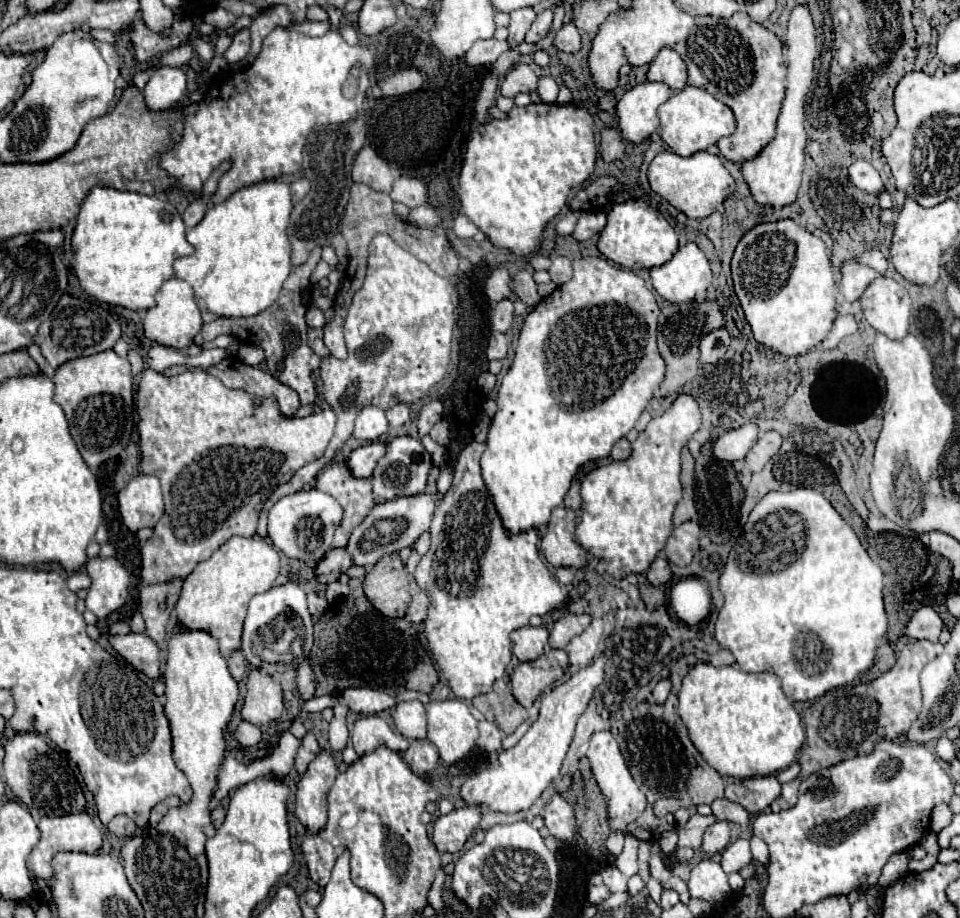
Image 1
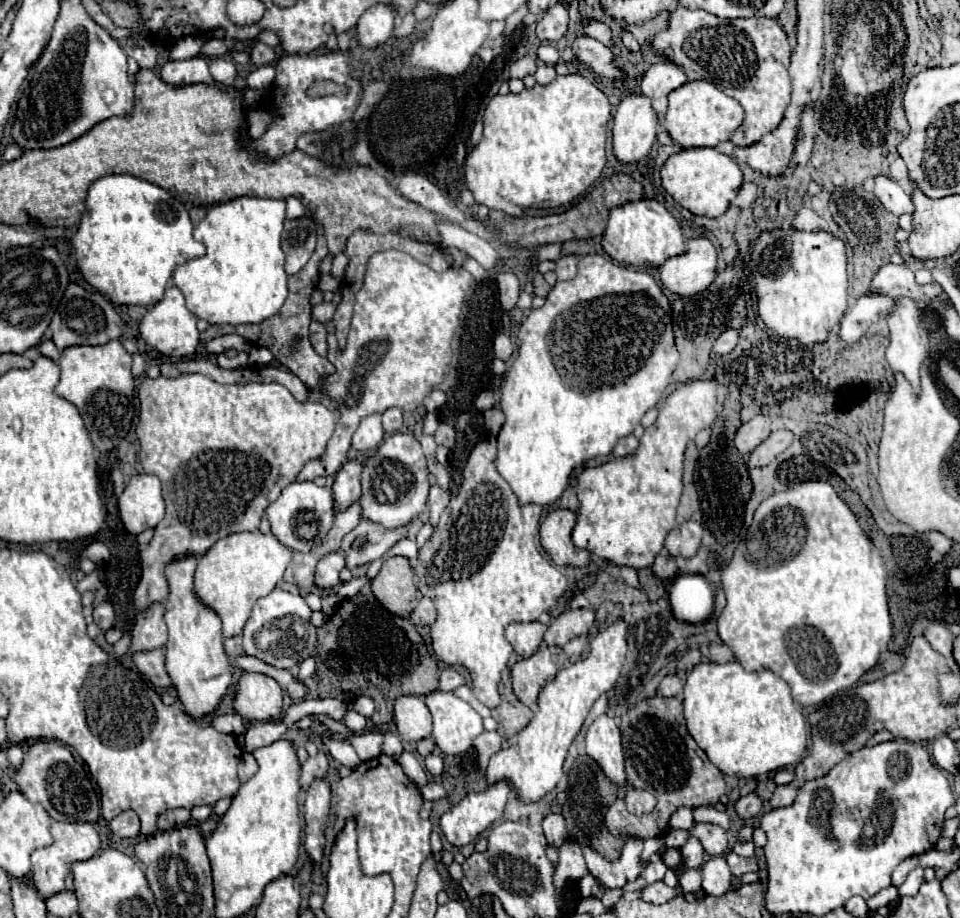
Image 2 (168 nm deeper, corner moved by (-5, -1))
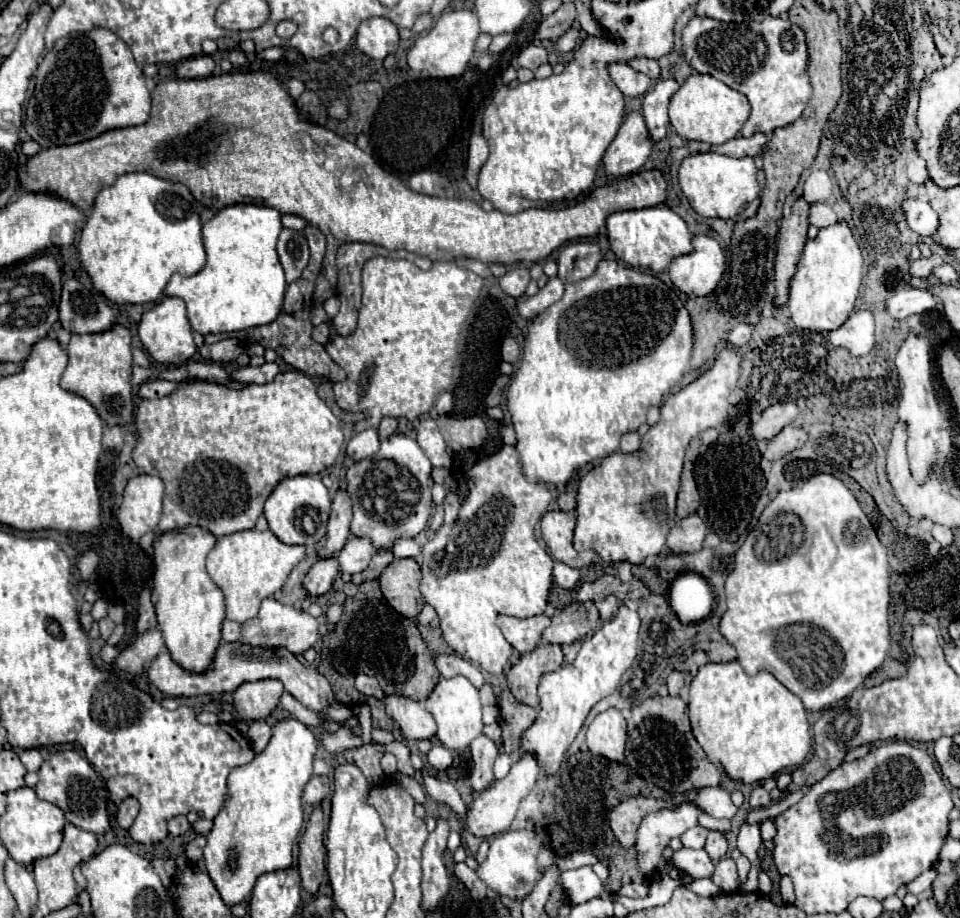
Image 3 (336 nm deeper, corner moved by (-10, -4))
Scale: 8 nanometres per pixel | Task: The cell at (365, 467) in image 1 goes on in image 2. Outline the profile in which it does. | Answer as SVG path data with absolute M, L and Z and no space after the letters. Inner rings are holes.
M353 459L347 461L341 471L337 473L337 479L333 483L333 495L335 495L335 507L345 509L361 495L361 473L363 473L363 461Z

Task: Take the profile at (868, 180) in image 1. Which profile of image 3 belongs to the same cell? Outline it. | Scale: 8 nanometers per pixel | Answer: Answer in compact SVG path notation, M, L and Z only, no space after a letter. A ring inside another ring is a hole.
M906 200L904 204L904 212L906 212L906 220L908 226L920 234L920 236L934 236L940 222L938 222L938 214L936 210L932 210L932 206L924 200Z

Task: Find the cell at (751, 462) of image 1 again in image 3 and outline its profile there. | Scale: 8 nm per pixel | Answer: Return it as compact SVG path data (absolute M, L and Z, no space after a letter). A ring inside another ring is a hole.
M786 426L786 428L782 428L780 434L776 434L768 442L764 458L766 460L780 460L782 456L790 454L792 450L804 446L806 440L808 440L808 434L802 428L798 428L798 426Z

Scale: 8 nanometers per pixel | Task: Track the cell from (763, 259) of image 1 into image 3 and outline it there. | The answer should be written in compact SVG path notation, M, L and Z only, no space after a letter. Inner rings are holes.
M836 222L832 226L826 226L818 232L818 236L814 240L808 240L804 246L802 258L798 262L796 276L792 278L792 284L790 284L788 310L790 310L790 318L796 324L796 328L814 330L814 332L830 332L830 330L840 328L854 310L860 282L862 282L862 264L864 264L864 258L862 258L860 246L858 246L856 238L852 236L846 222Z

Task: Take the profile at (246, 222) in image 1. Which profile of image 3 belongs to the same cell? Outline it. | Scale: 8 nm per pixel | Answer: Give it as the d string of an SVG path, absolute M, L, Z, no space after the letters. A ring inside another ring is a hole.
M256 204L226 206L210 222L204 224L202 236L204 236L204 248L206 248L206 256L208 256L206 266L194 276L174 274L164 288L166 296L184 300L186 312L188 312L188 322L194 332L200 332L200 334L236 332L236 330L270 324L278 316L278 312L282 308L284 292L286 292L284 270L282 270L278 254L276 254L276 242L278 242L280 230L282 230L280 212L274 208L256 206Z

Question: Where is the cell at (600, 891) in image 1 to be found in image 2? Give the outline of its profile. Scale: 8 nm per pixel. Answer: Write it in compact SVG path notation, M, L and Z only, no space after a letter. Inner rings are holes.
M585 875L579 879L579 889L581 889L583 897L591 897L591 895L597 895L601 891L601 885L591 875Z

